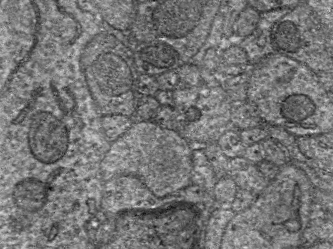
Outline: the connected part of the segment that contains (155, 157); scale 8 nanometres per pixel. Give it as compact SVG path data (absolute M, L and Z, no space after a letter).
M134 119L132 126L111 142L100 163L100 171L103 182L120 175L133 175L156 197L164 197L192 184L192 144L174 129L163 128L152 120Z

